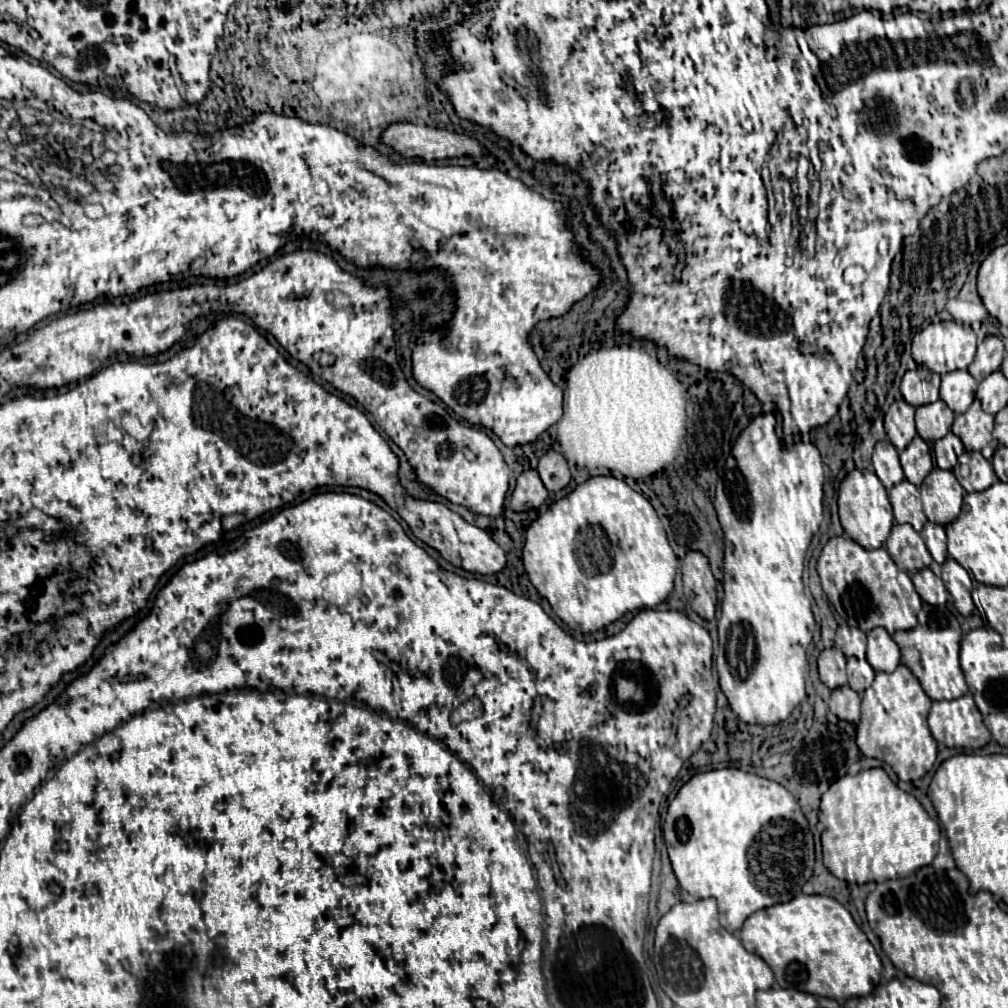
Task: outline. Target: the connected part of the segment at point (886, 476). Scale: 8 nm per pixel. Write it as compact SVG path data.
M888 440L876 444L874 454L872 454L872 464L874 464L876 476L880 478L880 482L884 484L886 490L892 490L896 484L900 484L904 480L898 452L894 450L894 446Z

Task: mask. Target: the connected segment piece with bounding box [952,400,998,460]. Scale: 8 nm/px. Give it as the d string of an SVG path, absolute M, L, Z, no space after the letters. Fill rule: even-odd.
M974 400L964 414L958 414L952 426L952 432L962 440L964 448L968 452L980 452L986 460L992 460L998 448L998 440L992 436L992 430L994 416L986 414L978 400Z

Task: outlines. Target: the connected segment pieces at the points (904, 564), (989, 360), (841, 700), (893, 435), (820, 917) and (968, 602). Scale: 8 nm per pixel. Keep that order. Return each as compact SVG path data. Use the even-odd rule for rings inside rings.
M894 524L886 540L886 550L894 558L900 570L916 574L932 564L932 556L924 546L924 540L910 524Z
M986 336L980 344L978 344L978 352L974 362L968 366L968 372L980 382L986 376L990 376L992 372L996 372L1002 364L1004 358L1004 344L1000 338L996 336Z
M840 686L832 692L830 710L846 722L858 724L860 722L860 696L850 686Z
M898 400L890 406L884 418L884 428L888 434L888 440L896 446L898 452L902 452L912 438L916 436L916 426L914 426L914 406L906 404L904 400Z
M798 894L798 898L792 898L786 904L760 910L744 922L740 930L740 940L748 952L758 954L772 968L776 982L782 988L798 988L800 992L844 1002L854 996L866 996L870 994L870 990L874 990L874 986L880 984L882 964L874 946L868 942L866 934L852 920L850 912L830 896Z
M948 558L942 564L942 580L948 588L948 592L954 598L954 606L962 616L970 616L974 612L974 600L972 600L972 580L968 572L952 558Z

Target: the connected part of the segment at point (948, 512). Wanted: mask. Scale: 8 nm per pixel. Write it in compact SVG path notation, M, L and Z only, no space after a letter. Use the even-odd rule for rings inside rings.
M934 468L920 486L924 514L932 524L946 526L960 516L966 490L950 470Z

